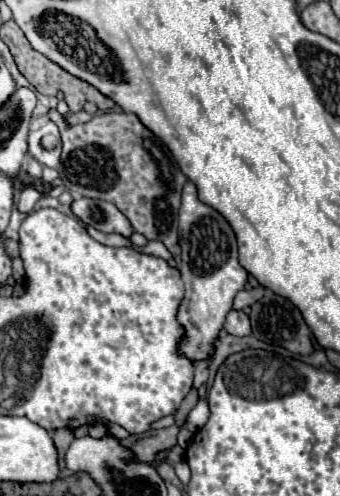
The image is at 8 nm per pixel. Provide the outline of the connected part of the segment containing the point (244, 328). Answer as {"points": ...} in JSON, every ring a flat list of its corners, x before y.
{"points":[[230,310,224,322,224,328,232,336,248,336,250,334,250,320,244,310]]}

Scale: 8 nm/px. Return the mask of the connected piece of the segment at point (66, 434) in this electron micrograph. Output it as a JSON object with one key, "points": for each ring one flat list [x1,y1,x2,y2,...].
{"points":[[60,428,60,430,56,430,56,432,52,434,52,440,54,440,54,446,56,446,56,450,58,450,58,458,62,460,64,454,66,454,66,450,68,450,68,446,70,446,70,442,74,440,74,434,72,434,72,430,68,430,68,428]]}

